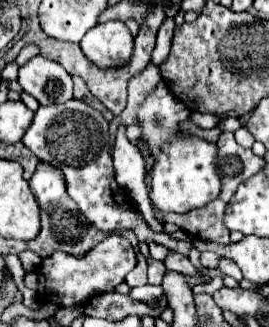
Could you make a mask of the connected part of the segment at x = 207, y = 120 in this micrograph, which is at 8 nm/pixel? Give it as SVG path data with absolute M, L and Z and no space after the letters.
M192 113L192 119L190 119L192 123L196 123L198 127L202 127L202 129L212 129L212 127L216 127L220 121L222 121L222 117L218 117L218 115L212 115L212 113Z

